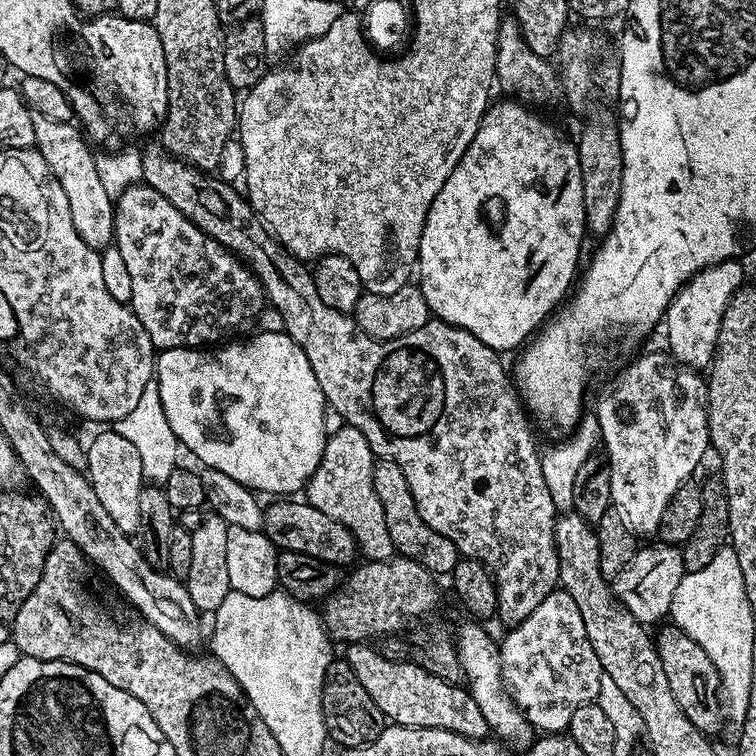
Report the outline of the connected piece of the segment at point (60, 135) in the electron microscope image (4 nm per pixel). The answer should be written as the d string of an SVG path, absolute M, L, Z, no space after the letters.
M33 115L32 121L36 139L34 147L42 154L42 158L46 158L46 166L50 166L54 178L58 178L62 191L66 194L66 202L70 202L70 218L74 218L74 230L78 230L78 238L82 238L82 242L86 242L86 246L97 250L109 247L116 234L116 209L113 198L106 194L105 187L102 186L101 179L98 178L93 149L88 149L89 141L81 129L79 132L75 128L75 123L67 120L51 120L45 116Z

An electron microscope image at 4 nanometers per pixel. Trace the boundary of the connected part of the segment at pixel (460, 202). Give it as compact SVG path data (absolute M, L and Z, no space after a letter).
M504 98L500 108L489 107L483 118L480 119L478 134L474 136L474 142L470 142L470 146L466 150L466 154L462 154L458 166L454 166L450 178L446 178L446 186L442 186L442 190L438 190L428 211L420 239L418 287L426 298L429 313L435 319L444 320L447 324L453 324L474 334L474 338L486 342L486 346L490 346L495 352L501 354L507 354L511 348L519 349L557 311L558 305L569 295L570 289L577 279L578 269L581 267L580 241L584 236L586 237L586 225L583 221L584 203L581 198L582 170L578 158L574 154L573 141L564 140L564 136L560 132L548 132L548 128L544 124L532 124L535 122L536 116L531 111L535 112L531 107L518 106L517 101L512 98Z

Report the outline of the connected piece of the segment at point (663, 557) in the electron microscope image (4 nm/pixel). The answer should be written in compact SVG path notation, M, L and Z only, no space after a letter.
M652 542L649 548L637 547L634 558L618 574L614 582L617 600L623 604L625 610L634 617L639 624L645 626L659 625L660 619L667 617L672 610L674 590L678 590L678 582L684 577L684 553L675 544Z

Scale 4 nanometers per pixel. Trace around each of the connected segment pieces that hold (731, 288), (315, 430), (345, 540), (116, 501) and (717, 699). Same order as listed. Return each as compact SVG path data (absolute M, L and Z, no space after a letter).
M739 259L723 260L721 264L694 274L694 278L683 284L680 293L670 302L662 328L668 331L667 351L679 364L686 364L692 370L704 370L711 365L726 306L732 301L732 295L746 284L740 263Z
M260 332L249 340L240 340L237 344L224 342L219 346L201 346L199 348L165 348L154 360L154 387L160 395L162 410L166 414L166 422L170 422L170 430L174 430L176 439L185 449L188 448L201 461L205 468L222 470L222 474L230 474L234 482L242 482L242 486L251 488L257 494L264 492L280 492L276 494L296 494L307 485L308 479L318 470L318 462L322 462L324 443L327 442L330 433L324 425L326 401L322 394L322 386L318 386L318 378L314 378L314 370L310 370L310 358L302 354L302 346L294 342L287 332Z
M280 498L277 504L268 504L264 509L264 527L262 529L265 536L270 538L270 542L275 544L277 549L285 552L305 552L310 554L310 558L318 558L327 564L337 566L351 565L352 559L357 559L358 549L354 534L342 526L330 514L322 514L313 504L305 502L300 498Z
M119 430L100 432L92 441L87 441L88 468L86 475L92 484L98 502L114 518L114 522L123 532L136 534L140 532L140 515L138 514L138 494L146 487L142 458L138 458L138 449L130 438L123 436Z
M675 626L667 627L661 627L661 632L655 633L654 643L658 658L662 658L662 670L666 670L666 678L670 681L670 691L674 693L678 706L682 706L682 714L686 714L686 718L690 718L690 722L694 722L694 726L698 726L698 730L705 736L715 737L720 723L725 723L726 720L718 670L714 662L710 662L710 654L706 654L706 650L702 650L702 646L694 642L690 634Z

